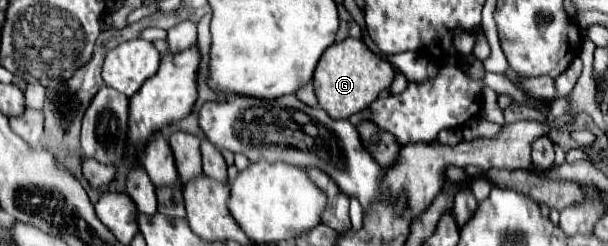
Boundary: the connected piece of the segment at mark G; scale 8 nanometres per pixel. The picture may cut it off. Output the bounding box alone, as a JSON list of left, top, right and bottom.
[313,39,395,119]

